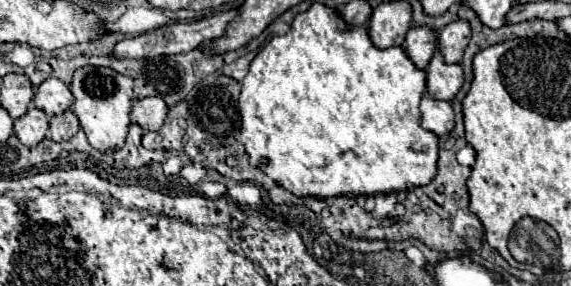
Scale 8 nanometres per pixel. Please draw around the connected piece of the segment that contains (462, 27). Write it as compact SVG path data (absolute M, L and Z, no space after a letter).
M465 19L451 21L441 33L439 33L439 51L443 53L447 63L461 63L463 53L471 39L471 25Z

